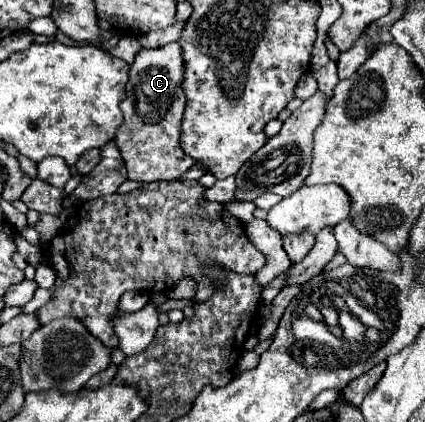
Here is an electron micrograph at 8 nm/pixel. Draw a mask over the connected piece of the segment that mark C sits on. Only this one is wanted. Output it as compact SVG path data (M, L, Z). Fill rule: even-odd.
M169 42L161 48L141 48L129 70L127 98L121 102L123 124L117 130L115 146L119 148L129 180L155 182L177 180L195 160L181 152L181 120L185 114L187 98L183 92L185 60L179 42Z

